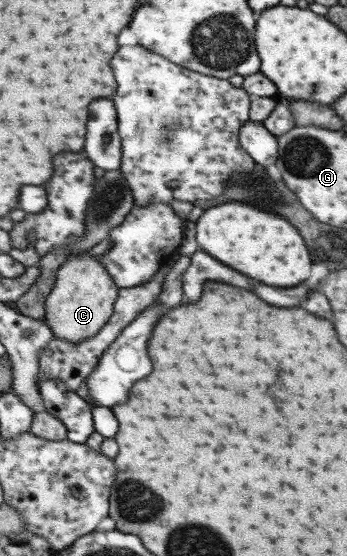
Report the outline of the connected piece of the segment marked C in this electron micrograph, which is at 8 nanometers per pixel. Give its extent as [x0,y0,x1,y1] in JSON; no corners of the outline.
[46,252,119,344]

